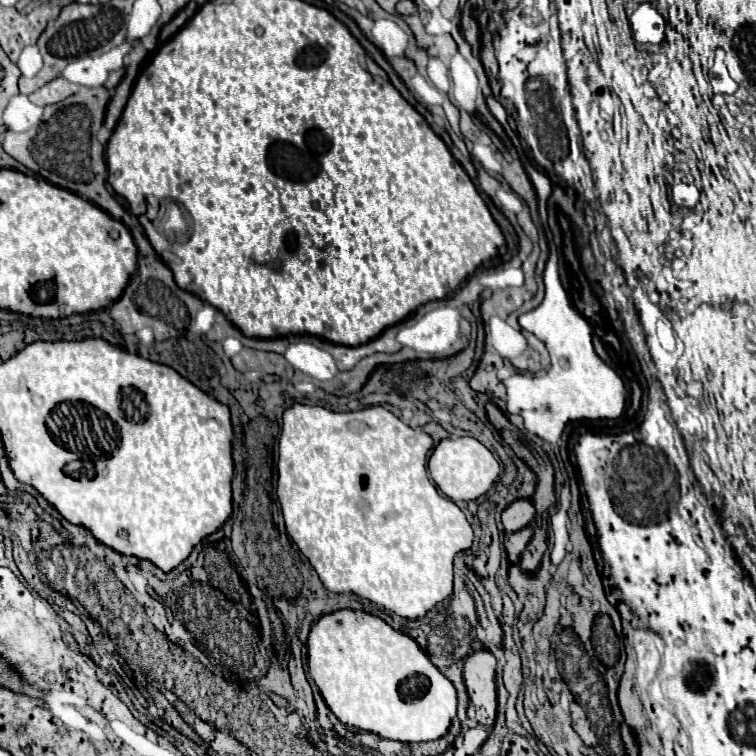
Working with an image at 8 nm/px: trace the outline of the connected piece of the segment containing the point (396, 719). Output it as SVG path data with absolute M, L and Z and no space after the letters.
M337 610L333 614L325 614L313 624L307 648L311 680L317 684L329 710L347 726L373 732L387 740L411 744L443 738L457 716L455 686L437 670L437 666L433 666L433 662L413 638L393 630L377 616L357 610Z

